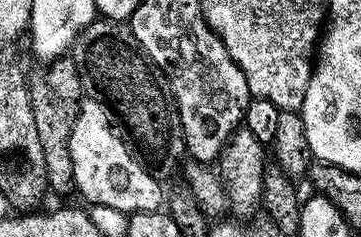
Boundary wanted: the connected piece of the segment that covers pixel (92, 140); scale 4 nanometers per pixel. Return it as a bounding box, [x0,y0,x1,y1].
[71,98,163,216]

